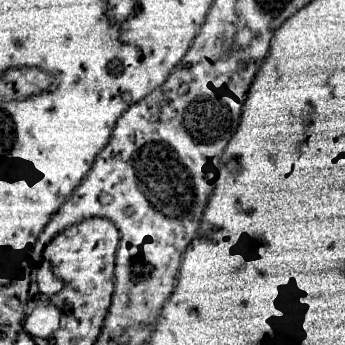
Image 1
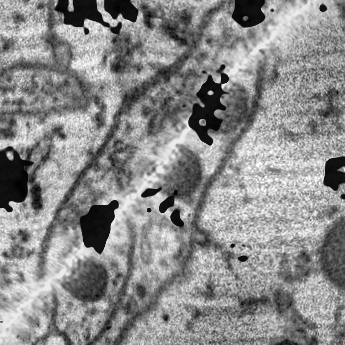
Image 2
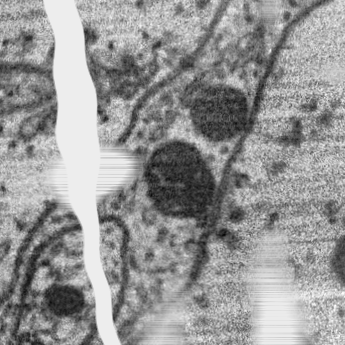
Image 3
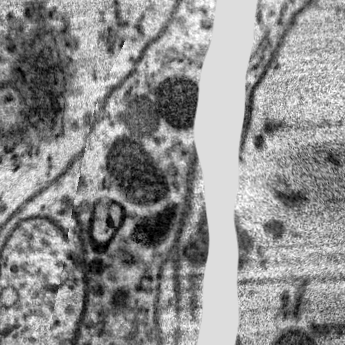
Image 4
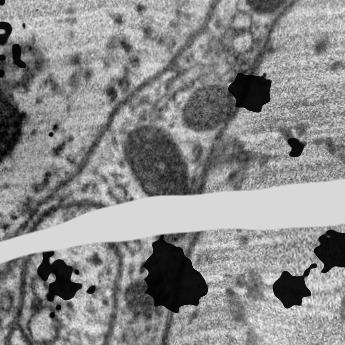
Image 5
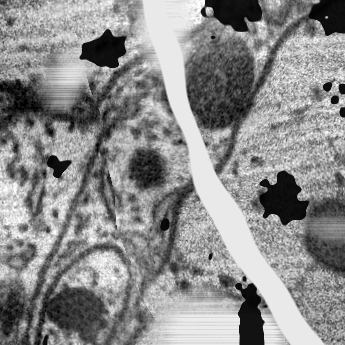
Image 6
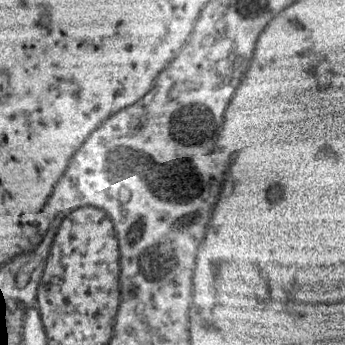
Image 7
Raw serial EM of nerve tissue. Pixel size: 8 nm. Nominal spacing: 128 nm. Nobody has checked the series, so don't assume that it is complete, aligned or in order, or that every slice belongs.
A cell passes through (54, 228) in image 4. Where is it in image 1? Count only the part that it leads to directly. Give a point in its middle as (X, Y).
(84, 257)

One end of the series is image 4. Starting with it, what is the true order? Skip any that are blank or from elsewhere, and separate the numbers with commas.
4, 7, 5, 1, 3, 2, 6

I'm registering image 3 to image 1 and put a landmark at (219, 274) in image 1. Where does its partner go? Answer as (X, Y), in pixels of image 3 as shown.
(238, 269)

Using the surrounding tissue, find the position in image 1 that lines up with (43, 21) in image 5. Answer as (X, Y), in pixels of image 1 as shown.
(40, 41)

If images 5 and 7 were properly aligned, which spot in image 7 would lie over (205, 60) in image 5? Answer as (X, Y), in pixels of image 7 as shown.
(189, 74)

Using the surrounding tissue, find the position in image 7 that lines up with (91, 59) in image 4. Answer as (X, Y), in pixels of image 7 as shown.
(101, 58)

